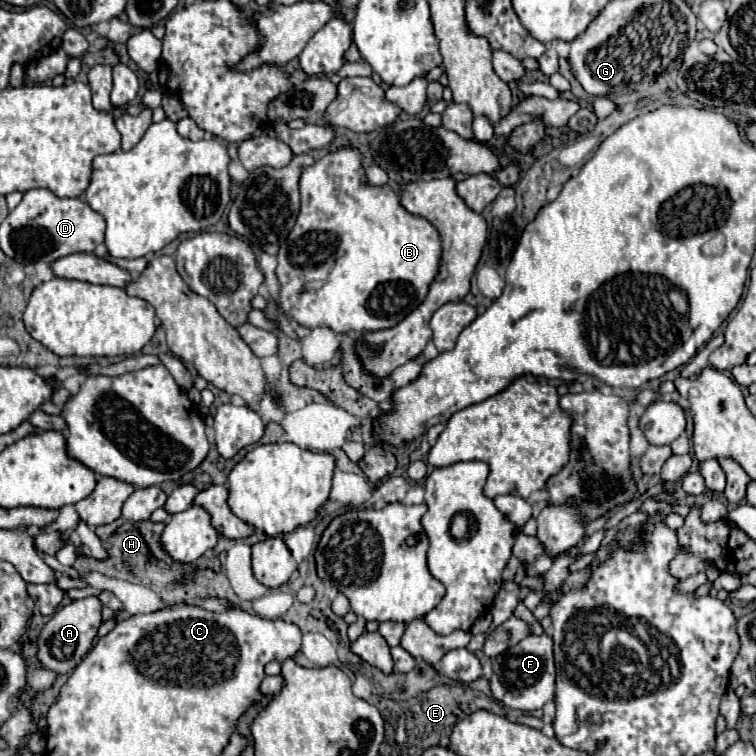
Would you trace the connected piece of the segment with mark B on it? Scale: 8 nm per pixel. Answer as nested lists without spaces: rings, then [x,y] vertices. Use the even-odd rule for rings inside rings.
[[[344,147],[340,151],[328,153],[312,167],[306,167],[300,177],[300,195],[302,195],[302,207],[298,221],[292,233],[288,235],[286,245],[282,245],[278,253],[276,275],[282,285],[280,307],[284,313],[290,313],[300,325],[310,329],[324,325],[338,333],[380,331],[396,327],[396,323],[400,323],[426,299],[428,287],[432,279],[438,275],[438,261],[442,257],[440,235],[428,219],[408,213],[400,205],[400,197],[388,185],[384,187],[364,185],[364,169],[360,163],[358,149]],[[340,199],[348,199],[348,207],[344,207],[344,211],[348,211],[348,219],[344,219],[344,227],[348,227],[348,247],[342,239],[346,233],[342,229]]]

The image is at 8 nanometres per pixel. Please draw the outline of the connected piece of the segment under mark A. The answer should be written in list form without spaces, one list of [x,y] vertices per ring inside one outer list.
[[[86,597],[80,601],[72,601],[64,607],[60,607],[52,619],[46,623],[46,627],[38,635],[38,659],[42,667],[56,671],[58,675],[66,675],[86,657],[86,653],[92,647],[92,641],[98,633],[98,627],[102,625],[102,601],[98,597]]]

